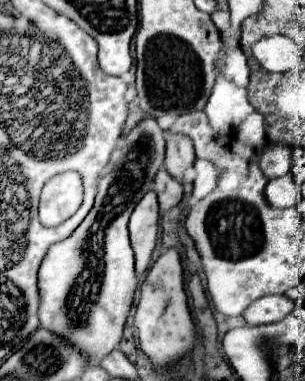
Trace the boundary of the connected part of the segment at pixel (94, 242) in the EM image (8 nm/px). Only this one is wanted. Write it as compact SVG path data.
M144 118L126 138L126 152L98 182L98 196L90 214L62 242L46 252L38 270L40 326L80 348L92 364L112 352L132 306L134 252L128 238L128 218L140 198L152 188L152 180L164 164L166 138L154 118Z

